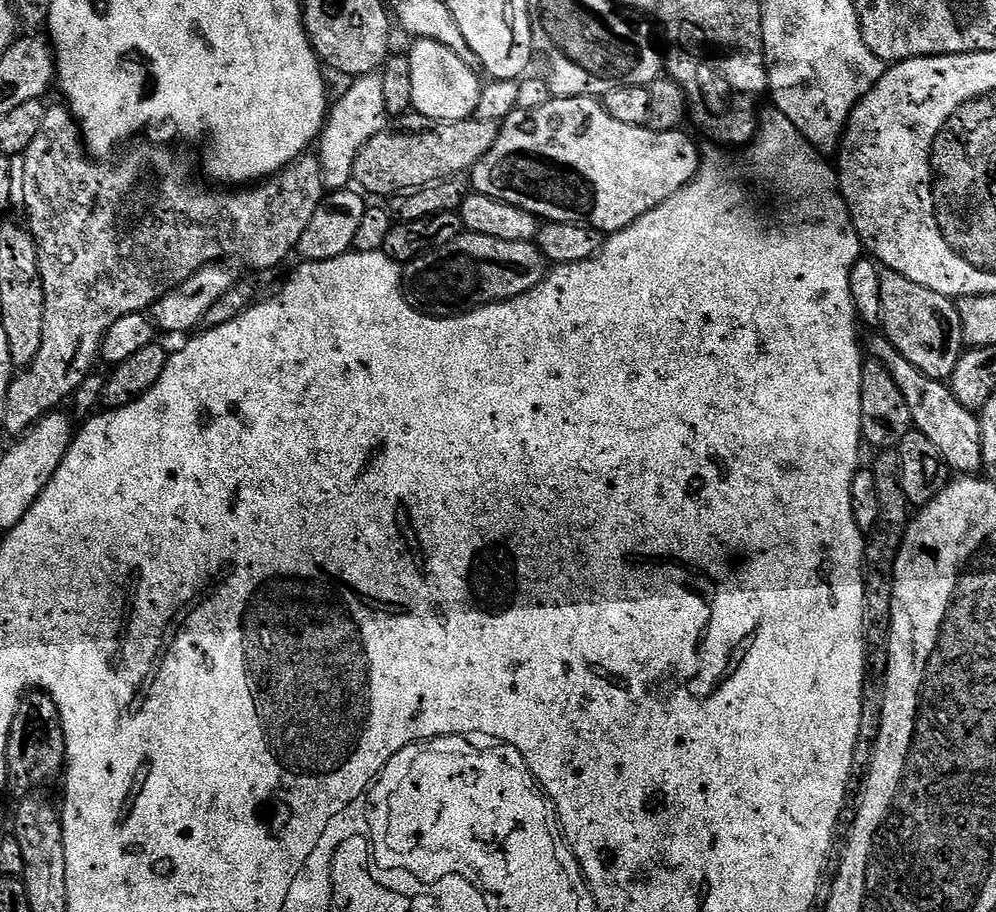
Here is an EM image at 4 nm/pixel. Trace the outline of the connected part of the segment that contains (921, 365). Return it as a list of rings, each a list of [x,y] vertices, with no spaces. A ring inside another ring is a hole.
[[[884,268],[880,274],[880,289],[882,290],[882,332],[887,336],[888,340],[898,350],[898,354],[903,354],[912,365],[918,366],[918,370],[922,370],[922,374],[926,374],[929,380],[942,380],[945,382],[951,381],[954,374],[954,366],[958,362],[961,352],[965,351],[966,345],[964,335],[962,334],[962,322],[960,321],[959,307],[949,297],[938,294],[934,290],[926,290],[926,286],[918,286],[918,282],[910,282],[908,276],[898,274],[894,270]]]

